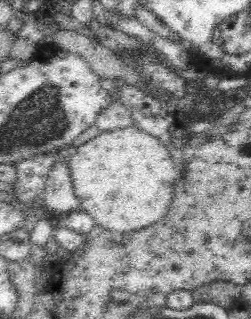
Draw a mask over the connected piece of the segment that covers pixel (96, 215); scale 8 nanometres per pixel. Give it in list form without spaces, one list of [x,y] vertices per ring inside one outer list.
[[[137,126],[124,127],[110,132],[100,132],[95,139],[76,147],[73,159],[68,163],[73,191],[79,200],[80,208],[93,219],[95,226],[106,231],[139,231],[145,229],[167,215],[167,207],[173,197],[173,187],[178,181],[178,171],[173,159],[161,141]]]

